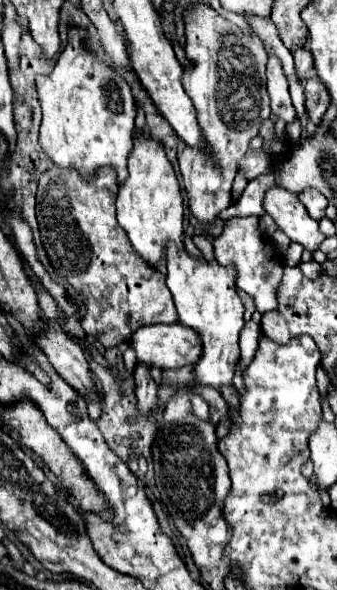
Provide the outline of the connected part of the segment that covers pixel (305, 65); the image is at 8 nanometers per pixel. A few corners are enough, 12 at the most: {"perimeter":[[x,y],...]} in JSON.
{"perimeter":[[294,45],[296,73],[306,79],[312,73],[312,55],[306,45]]}

